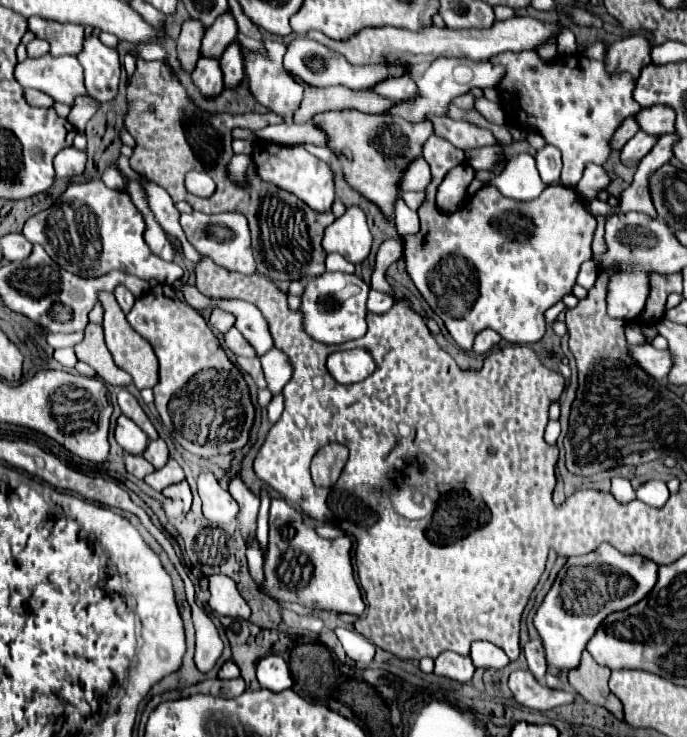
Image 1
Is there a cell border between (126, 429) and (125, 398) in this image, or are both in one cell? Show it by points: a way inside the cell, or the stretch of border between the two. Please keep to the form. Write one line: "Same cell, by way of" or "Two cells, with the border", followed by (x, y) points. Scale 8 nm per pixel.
Two cells, with the border (122, 413), (127, 418), (133, 420), (145, 432), (148, 436), (148, 441)

